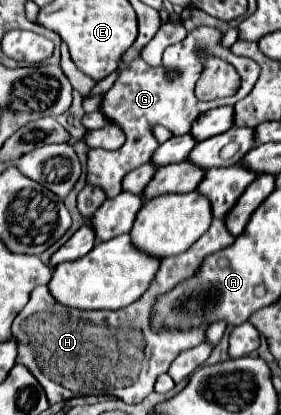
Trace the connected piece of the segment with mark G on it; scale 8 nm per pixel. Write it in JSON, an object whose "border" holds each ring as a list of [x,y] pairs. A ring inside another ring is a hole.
{"border":[[[195,28],[193,32],[187,34],[185,40],[169,46],[163,54],[163,62],[157,68],[151,68],[149,64],[145,64],[141,58],[133,60],[131,64],[123,66],[117,82],[113,84],[113,88],[105,94],[103,102],[101,102],[101,112],[117,122],[125,136],[127,142],[115,150],[103,150],[103,148],[91,148],[87,154],[87,184],[93,186],[101,186],[107,194],[107,198],[115,198],[121,192],[121,180],[127,172],[139,168],[141,164],[147,164],[149,158],[153,156],[155,148],[159,146],[157,140],[151,134],[151,126],[153,124],[161,124],[165,128],[169,128],[175,136],[183,136],[191,130],[193,120],[197,120],[199,114],[217,108],[217,106],[233,106],[235,102],[239,102],[241,98],[245,98],[251,88],[255,86],[257,78],[259,78],[259,66],[251,60],[251,58],[241,58],[231,54],[229,48],[219,46],[221,40],[221,32],[215,28]],[[195,46],[211,46],[211,50],[215,50],[215,54],[219,54],[219,58],[227,58],[227,62],[231,62],[235,66],[235,70],[241,76],[241,88],[235,96],[231,98],[221,98],[221,100],[213,100],[213,102],[199,102],[195,98],[195,82],[199,80],[199,74],[203,72],[203,62],[199,62],[199,58],[195,58]],[[169,72],[179,72],[179,78],[169,78]]]}

